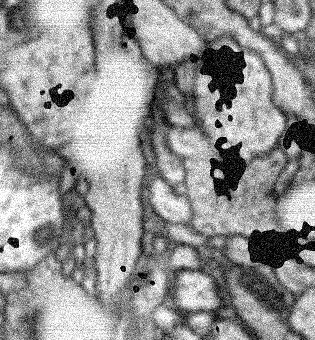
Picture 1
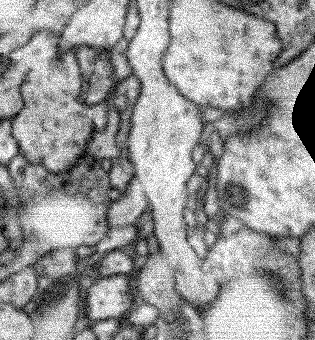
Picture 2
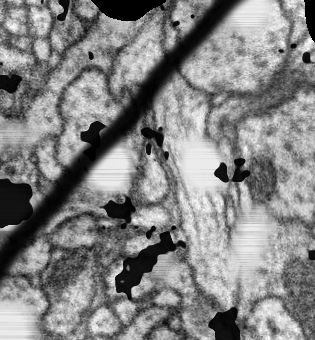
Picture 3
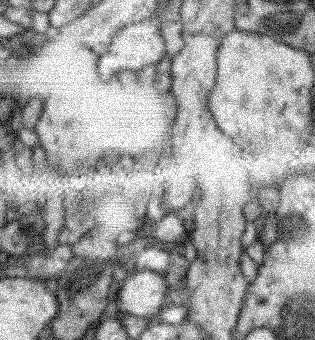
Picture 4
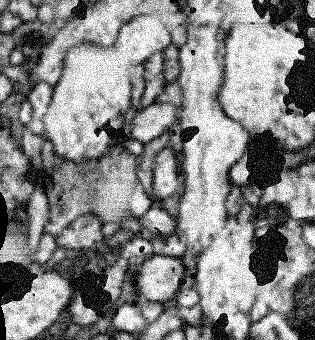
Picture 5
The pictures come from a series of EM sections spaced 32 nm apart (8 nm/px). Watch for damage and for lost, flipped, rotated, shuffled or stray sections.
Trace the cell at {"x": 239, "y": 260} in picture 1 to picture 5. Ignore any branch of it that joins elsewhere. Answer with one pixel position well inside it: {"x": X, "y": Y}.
{"x": 86, "y": 232}

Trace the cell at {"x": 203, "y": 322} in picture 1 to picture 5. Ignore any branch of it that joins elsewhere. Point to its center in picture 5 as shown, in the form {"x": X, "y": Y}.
{"x": 152, "y": 311}

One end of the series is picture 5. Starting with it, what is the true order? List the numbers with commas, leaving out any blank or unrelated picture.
5, 4, 3, 2, 1

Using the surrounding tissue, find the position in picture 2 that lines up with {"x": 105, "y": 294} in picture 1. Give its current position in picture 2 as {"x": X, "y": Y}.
{"x": 207, "y": 281}

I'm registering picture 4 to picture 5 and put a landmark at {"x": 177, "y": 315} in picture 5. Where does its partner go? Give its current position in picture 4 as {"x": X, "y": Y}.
{"x": 163, "y": 331}

